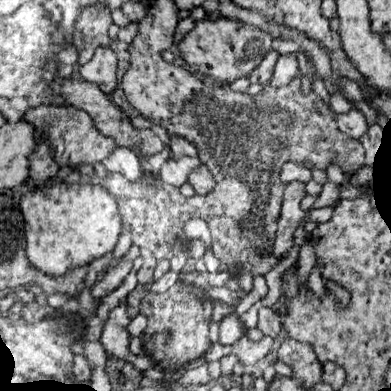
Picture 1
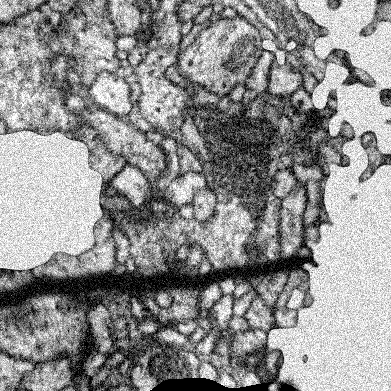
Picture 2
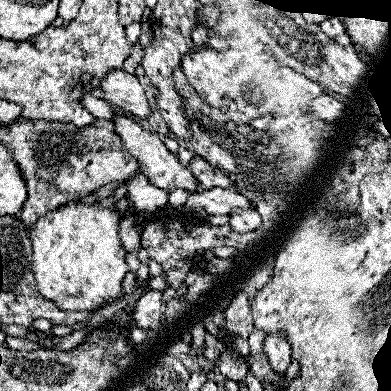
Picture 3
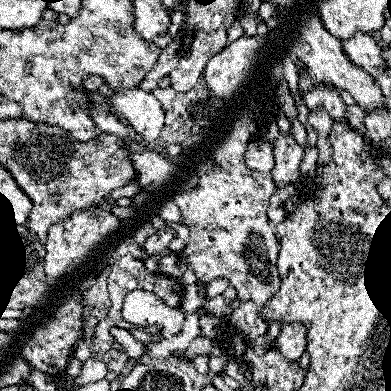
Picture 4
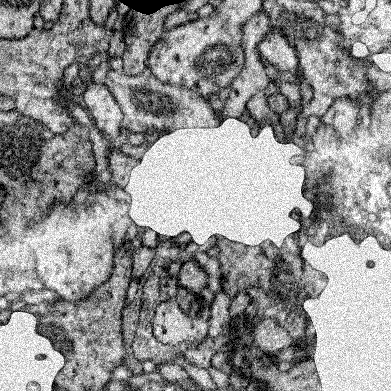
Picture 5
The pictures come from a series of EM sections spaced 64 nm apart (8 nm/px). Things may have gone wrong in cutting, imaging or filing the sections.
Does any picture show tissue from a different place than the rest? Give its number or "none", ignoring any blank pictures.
none

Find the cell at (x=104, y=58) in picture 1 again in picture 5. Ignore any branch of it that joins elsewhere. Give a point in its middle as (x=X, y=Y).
(x=100, y=103)

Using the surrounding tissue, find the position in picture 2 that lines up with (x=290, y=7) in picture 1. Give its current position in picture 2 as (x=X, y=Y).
(x=287, y=15)

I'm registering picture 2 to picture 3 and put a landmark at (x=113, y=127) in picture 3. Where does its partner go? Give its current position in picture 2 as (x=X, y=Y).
(x=99, y=132)

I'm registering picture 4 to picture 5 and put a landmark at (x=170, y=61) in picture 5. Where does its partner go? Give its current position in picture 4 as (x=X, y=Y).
(x=225, y=75)

